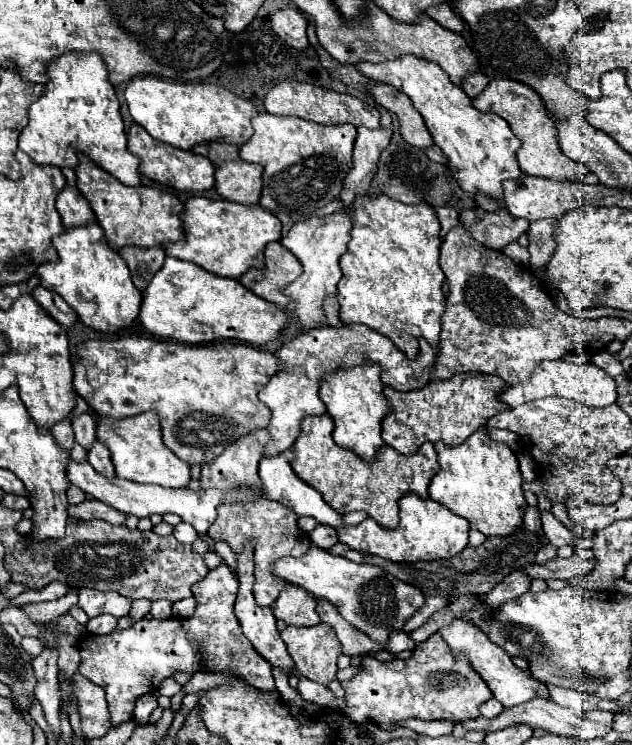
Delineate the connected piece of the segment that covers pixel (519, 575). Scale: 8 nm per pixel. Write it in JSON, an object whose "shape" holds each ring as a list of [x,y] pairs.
{"shape":[[[514,571],[500,585],[496,585],[490,593],[486,593],[484,603],[490,609],[498,609],[500,605],[524,595],[528,587],[530,587],[530,579],[522,571]]]}

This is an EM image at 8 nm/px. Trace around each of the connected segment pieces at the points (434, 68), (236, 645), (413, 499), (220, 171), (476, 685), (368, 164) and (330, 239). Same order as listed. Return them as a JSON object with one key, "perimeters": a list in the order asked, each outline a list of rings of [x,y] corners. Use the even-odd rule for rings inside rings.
{"perimeters":[[[[402,57],[382,65],[362,63],[356,67],[364,77],[388,83],[396,91],[410,97],[414,109],[424,117],[434,145],[438,145],[448,157],[448,175],[462,187],[462,191],[470,193],[470,197],[482,193],[488,199],[502,201],[502,183],[508,179],[518,179],[522,171],[516,161],[520,139],[512,133],[510,125],[500,115],[478,111],[462,87],[452,85],[438,65],[418,57]]],[[[226,565],[212,569],[202,581],[192,586],[192,593],[196,600],[196,613],[190,618],[180,619],[180,623],[174,617],[164,621],[140,619],[130,629],[114,631],[110,635],[92,635],[80,649],[82,661],[78,671],[92,683],[104,687],[114,727],[130,721],[140,695],[158,691],[160,683],[176,671],[194,675],[196,671],[220,673],[226,669],[238,669],[252,687],[262,691],[274,689],[270,663],[256,653],[234,615],[238,579],[230,569],[226,569]],[[186,621],[190,621],[190,629],[186,629]]],[[[406,495],[400,499],[400,525],[398,529],[382,529],[370,517],[356,527],[338,529],[338,539],[354,551],[366,555],[378,555],[394,563],[416,563],[416,561],[434,561],[450,559],[466,549],[468,545],[468,521],[442,503],[432,499],[420,499],[418,495]]],[[[206,143],[192,147],[194,153],[204,155],[214,165],[214,189],[222,199],[236,203],[258,203],[262,191],[262,167],[246,163],[238,155],[238,147],[228,143]]],[[[440,633],[432,635],[428,641],[424,641],[422,645],[418,645],[412,651],[410,659],[394,659],[394,661],[378,661],[374,657],[366,657],[360,663],[360,671],[350,679],[344,681],[342,687],[346,691],[346,703],[348,709],[344,711],[346,715],[350,715],[350,719],[354,719],[356,723],[364,723],[364,719],[374,721],[376,725],[380,725],[382,729],[394,729],[394,723],[404,721],[408,717],[418,717],[418,719],[446,719],[446,721],[466,721],[466,719],[476,719],[480,715],[478,707],[492,699],[492,691],[488,689],[488,685],[484,683],[484,679],[470,667],[468,659],[462,653],[454,653],[450,651],[450,647],[446,645],[446,641],[442,639]]],[[[358,127],[358,137],[354,145],[354,167],[346,177],[346,185],[340,193],[340,201],[344,203],[346,211],[352,213],[352,203],[358,195],[366,195],[370,189],[370,181],[376,175],[376,163],[380,153],[386,149],[390,141],[390,131],[384,127],[366,129]]],[[[330,213],[324,217],[308,217],[304,221],[294,223],[288,235],[280,239],[280,243],[288,251],[292,251],[304,267],[304,273],[288,289],[284,289],[284,293],[294,299],[294,313],[298,315],[304,329],[324,325],[322,301],[328,295],[336,293],[336,285],[342,275],[338,261],[346,253],[346,245],[350,241],[350,233],[348,233],[350,227],[352,223],[350,223],[348,213]]]]}

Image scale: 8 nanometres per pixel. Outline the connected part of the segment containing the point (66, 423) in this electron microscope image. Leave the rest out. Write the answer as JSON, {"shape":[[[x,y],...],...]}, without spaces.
{"shape":[[[64,419],[64,421],[60,421],[58,425],[54,425],[50,433],[52,433],[52,437],[56,439],[56,443],[58,443],[60,449],[72,451],[72,447],[74,447],[74,433],[72,433],[70,419]]]}

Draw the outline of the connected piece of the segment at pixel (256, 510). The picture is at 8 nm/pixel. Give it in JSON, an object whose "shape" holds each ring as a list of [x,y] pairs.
{"shape":[[[260,495],[256,501],[232,501],[218,505],[218,517],[210,525],[212,539],[226,541],[234,553],[240,553],[246,541],[254,543],[254,599],[260,607],[270,607],[288,583],[274,575],[274,561],[280,557],[302,557],[310,549],[310,537],[296,525],[298,515],[286,505]]]}

